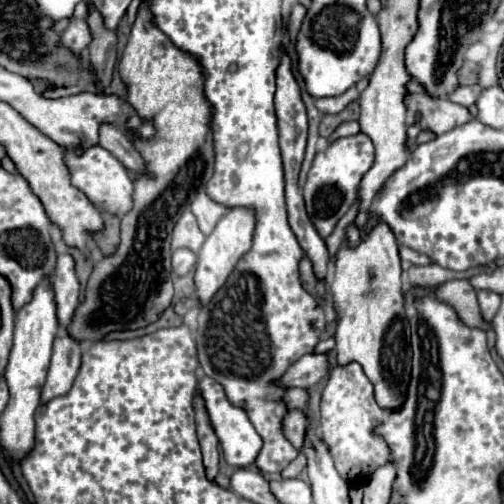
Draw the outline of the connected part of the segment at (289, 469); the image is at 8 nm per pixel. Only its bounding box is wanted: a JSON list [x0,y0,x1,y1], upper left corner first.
[281,453,307,477]

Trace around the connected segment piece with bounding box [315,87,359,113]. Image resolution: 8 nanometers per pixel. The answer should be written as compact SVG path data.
M351 87L351 89L347 89L347 93L343 93L343 95L317 99L317 101L315 101L315 107L317 107L321 113L339 113L339 111L343 111L351 101L355 101L357 97L359 97L359 91L357 91L355 87Z

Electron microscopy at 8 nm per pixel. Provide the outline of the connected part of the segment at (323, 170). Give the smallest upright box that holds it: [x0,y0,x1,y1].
[303,133,375,239]

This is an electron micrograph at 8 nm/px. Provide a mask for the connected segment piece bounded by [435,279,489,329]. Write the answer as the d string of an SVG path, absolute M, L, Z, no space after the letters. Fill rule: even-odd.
M455 279L455 281L447 281L443 285L439 285L435 289L435 297L443 303L447 303L449 307L455 309L455 313L459 315L459 319L467 325L467 327L479 327L479 329L487 329L489 325L483 321L481 313L479 313L479 305L477 305L477 293L471 287L469 281L465 279Z

